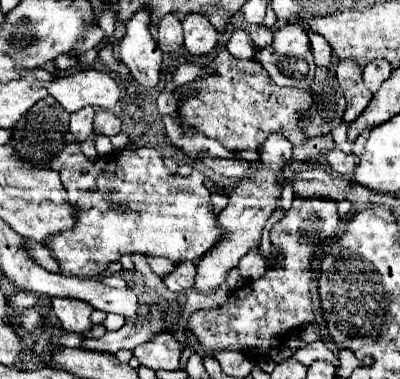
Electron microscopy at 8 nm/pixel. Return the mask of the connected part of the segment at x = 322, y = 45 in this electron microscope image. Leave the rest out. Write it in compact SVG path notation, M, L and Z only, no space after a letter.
M306 28L306 33L310 38L315 64L320 67L328 68L328 63L332 63L332 49L328 46L328 42L326 42L320 34L312 32L310 28Z

